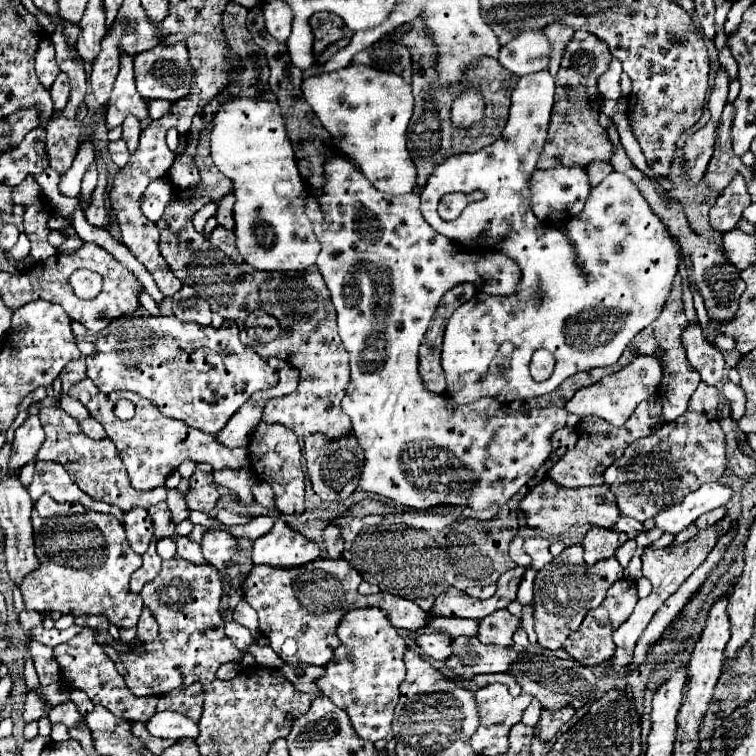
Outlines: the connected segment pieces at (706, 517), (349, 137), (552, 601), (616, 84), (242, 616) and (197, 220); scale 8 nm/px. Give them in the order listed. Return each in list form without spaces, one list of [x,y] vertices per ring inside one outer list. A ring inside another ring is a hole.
[[[716,508],[716,510],[710,510],[710,512],[702,514],[702,516],[696,520],[696,524],[698,524],[698,528],[702,530],[702,528],[708,528],[708,526],[716,524],[718,520],[722,520],[726,514],[728,514],[726,508]]]
[[[350,64],[342,70],[310,76],[302,82],[302,94],[314,114],[320,118],[322,126],[330,132],[332,142],[352,160],[356,160],[362,168],[362,174],[386,194],[406,194],[416,188],[416,166],[406,150],[406,128],[414,110],[412,86],[406,84],[398,74],[380,72],[370,66]]]
[[[582,546],[566,548],[558,558],[546,564],[536,574],[534,582],[534,600],[536,600],[536,634],[538,644],[548,650],[558,650],[566,642],[570,632],[576,632],[586,618],[586,614],[600,606],[606,590],[620,580],[624,568],[616,558],[606,558],[594,566],[586,566],[582,558]]]
[[[612,58],[608,72],[598,80],[598,92],[604,98],[610,98],[610,100],[622,100],[624,98],[624,94],[620,92],[620,74],[622,74],[622,66],[616,58]]]
[[[242,599],[234,609],[233,619],[251,630],[250,632],[255,640],[262,635],[259,631],[257,612],[244,599]]]
[[[210,202],[210,204],[202,206],[202,208],[194,214],[194,228],[196,228],[198,232],[202,232],[202,228],[204,228],[206,220],[208,220],[210,216],[214,216],[214,212],[216,212],[216,202]]]

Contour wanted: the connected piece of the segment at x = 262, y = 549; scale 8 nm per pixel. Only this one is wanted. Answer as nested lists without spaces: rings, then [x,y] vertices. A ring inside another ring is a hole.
[[[276,518],[274,528],[268,534],[254,540],[252,560],[254,560],[254,564],[268,564],[268,566],[274,566],[274,568],[304,566],[306,562],[314,562],[314,542],[308,540],[306,536],[302,536],[300,532],[296,532],[286,520]]]

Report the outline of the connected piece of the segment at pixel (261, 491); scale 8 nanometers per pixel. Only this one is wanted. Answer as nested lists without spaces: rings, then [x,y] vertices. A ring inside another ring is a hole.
[[[256,482],[252,486],[252,496],[268,512],[276,512],[276,506],[274,506],[274,500],[272,500],[272,490],[270,490],[270,484],[268,482]]]

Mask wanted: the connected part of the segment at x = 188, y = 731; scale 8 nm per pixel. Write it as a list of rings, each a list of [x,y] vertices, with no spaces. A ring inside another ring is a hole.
[[[156,712],[150,722],[146,722],[146,730],[156,736],[156,738],[172,738],[172,740],[182,740],[182,738],[192,738],[196,740],[200,730],[198,724],[190,718],[186,718],[180,712]]]

